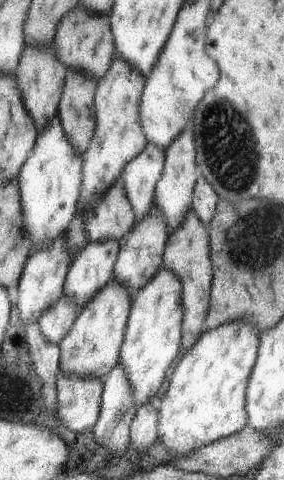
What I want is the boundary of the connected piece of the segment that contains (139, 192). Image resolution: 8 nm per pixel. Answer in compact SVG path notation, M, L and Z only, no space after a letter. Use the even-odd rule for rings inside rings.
M148 143L140 155L126 164L120 176L137 220L142 220L155 204L156 183L162 176L164 160L165 151Z

